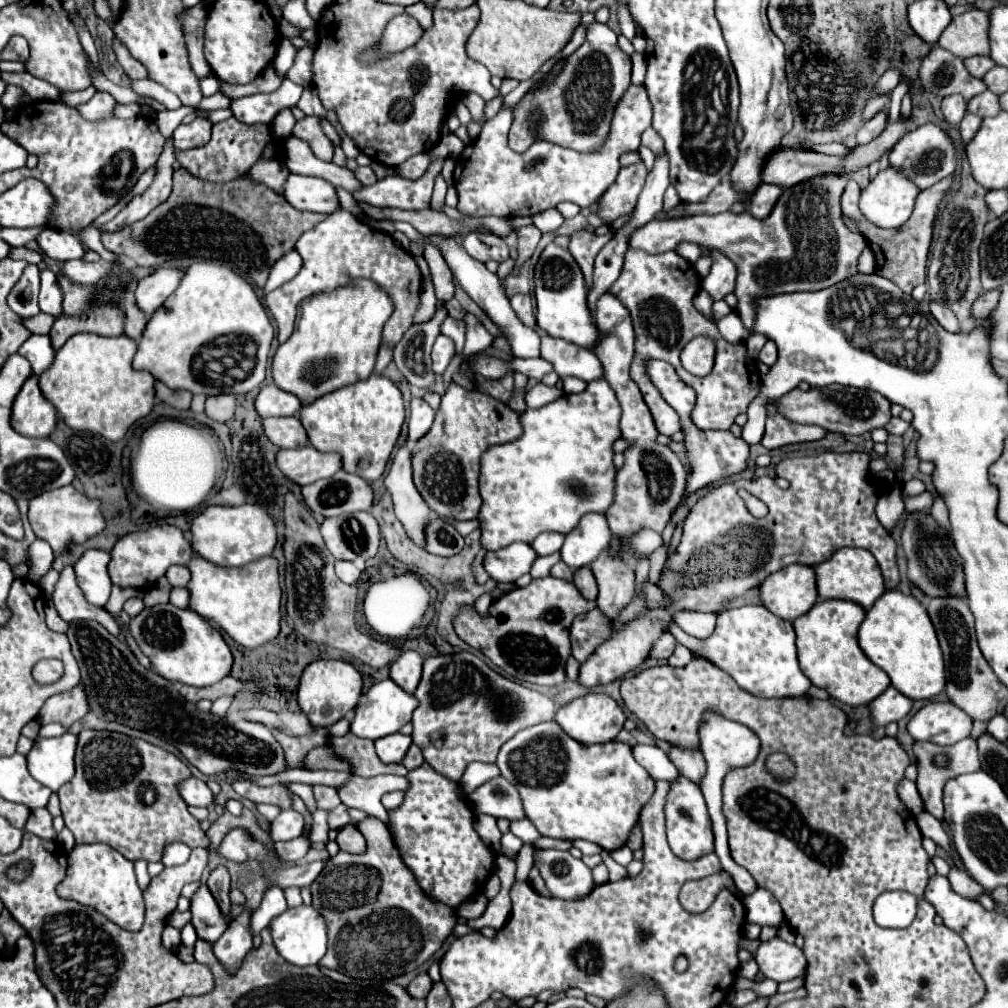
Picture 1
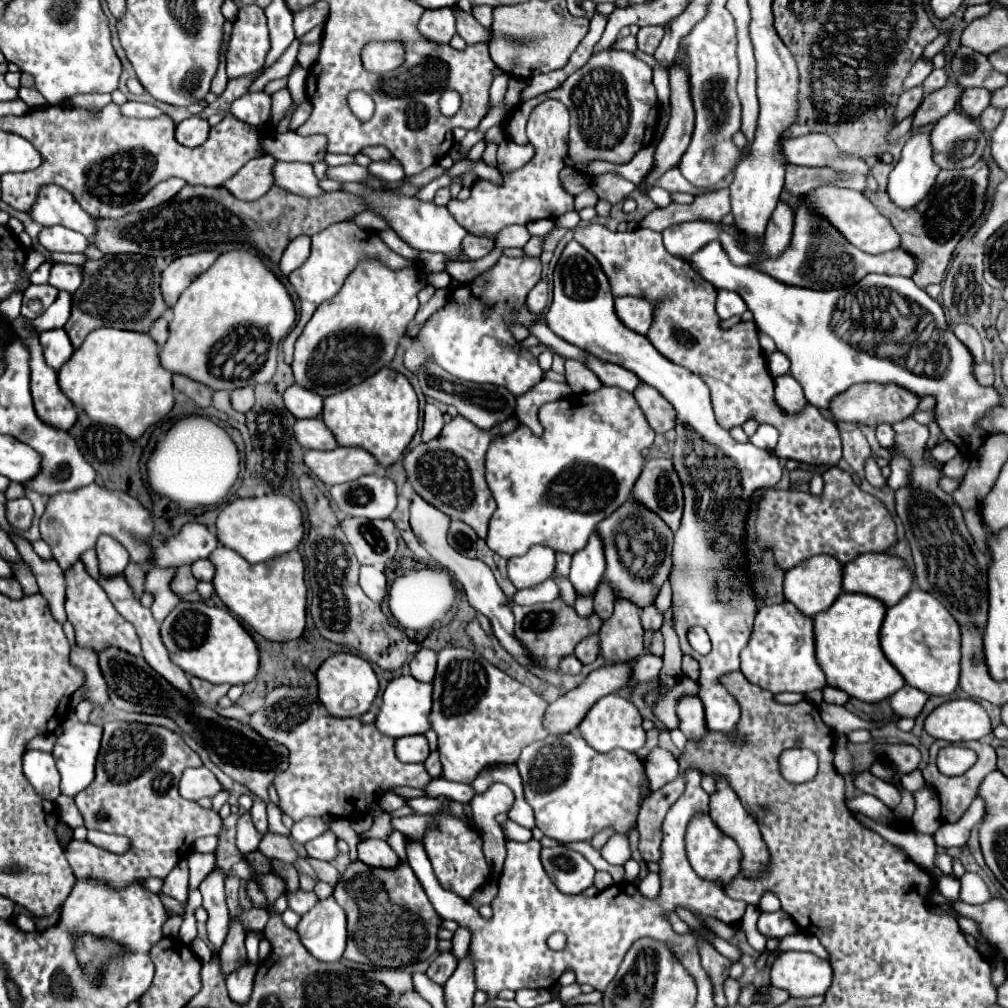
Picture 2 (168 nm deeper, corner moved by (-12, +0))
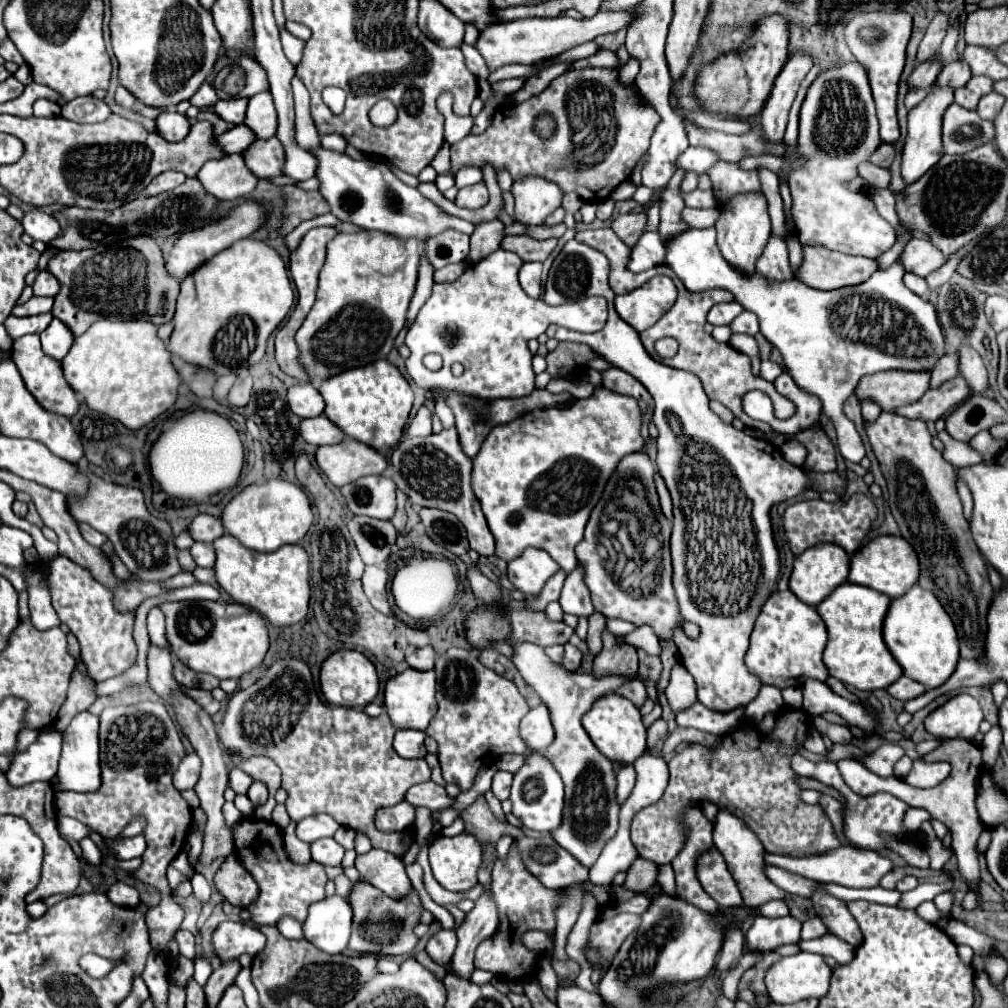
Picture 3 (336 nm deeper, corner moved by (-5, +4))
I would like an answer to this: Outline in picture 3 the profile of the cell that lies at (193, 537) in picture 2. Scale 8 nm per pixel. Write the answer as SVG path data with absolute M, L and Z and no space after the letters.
M197 515L189 525L189 533L191 533L193 541L213 543L217 537L221 537L225 533L225 529L221 525L221 519L211 517L211 515Z

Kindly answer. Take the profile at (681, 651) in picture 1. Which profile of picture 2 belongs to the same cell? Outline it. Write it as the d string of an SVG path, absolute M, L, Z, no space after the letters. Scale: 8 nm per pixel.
M684 655L682 671L684 671L684 677L690 677L690 679L698 679L698 673L700 673L698 663L696 663L692 657L688 657L688 655Z

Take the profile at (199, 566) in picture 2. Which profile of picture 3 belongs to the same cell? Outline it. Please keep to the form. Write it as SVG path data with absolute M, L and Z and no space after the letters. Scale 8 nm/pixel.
M193 543L191 555L193 555L197 567L207 567L207 569L211 569L211 567L215 565L215 551L213 551L211 545L205 545L205 543Z

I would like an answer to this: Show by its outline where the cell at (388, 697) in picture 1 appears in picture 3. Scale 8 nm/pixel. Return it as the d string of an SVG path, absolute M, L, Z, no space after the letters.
M407 667L403 673L391 677L385 685L385 709L387 715L391 719L391 723L397 729L419 729L425 731L429 721L433 719L435 711L437 711L437 703L435 703L435 675L433 671L413 671L411 667Z

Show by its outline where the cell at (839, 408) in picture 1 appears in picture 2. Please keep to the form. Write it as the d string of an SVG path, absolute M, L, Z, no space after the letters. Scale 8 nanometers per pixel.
M862 383L862 385L852 385L848 391L840 393L832 401L832 415L838 421L852 421L852 423L866 423L866 425L880 425L880 423L898 423L906 417L910 417L920 403L920 397L912 395L912 391L904 387L896 387L894 383L890 385L880 385L880 383Z

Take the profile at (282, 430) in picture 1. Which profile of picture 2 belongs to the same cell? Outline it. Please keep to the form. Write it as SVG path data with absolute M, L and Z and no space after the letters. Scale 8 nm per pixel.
M322 417L300 419L294 425L294 435L304 449L334 449L338 443Z

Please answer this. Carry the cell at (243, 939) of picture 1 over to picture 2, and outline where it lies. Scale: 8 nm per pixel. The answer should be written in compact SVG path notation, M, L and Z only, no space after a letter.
M246 963L246 967L230 973L226 977L226 985L228 985L228 995L234 1003L248 1003L250 995L252 995L252 985L254 985L254 975L256 975L256 965Z

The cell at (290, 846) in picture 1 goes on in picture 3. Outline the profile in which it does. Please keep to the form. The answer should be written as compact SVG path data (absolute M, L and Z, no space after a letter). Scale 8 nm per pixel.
M323 837L311 843L311 857L321 865L341 865L345 849L331 837Z

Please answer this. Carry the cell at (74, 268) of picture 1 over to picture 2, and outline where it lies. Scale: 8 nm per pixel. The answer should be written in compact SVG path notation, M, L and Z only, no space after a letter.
M52 265L50 269L50 277L48 277L48 285L56 287L58 291L66 291L66 293L74 293L82 283L82 267L78 265Z

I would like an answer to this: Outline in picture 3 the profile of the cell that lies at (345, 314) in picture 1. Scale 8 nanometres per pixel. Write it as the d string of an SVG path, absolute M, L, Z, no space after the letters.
M381 231L339 233L329 243L315 305L295 335L299 363L311 383L317 381L319 385L329 377L389 355L415 293L419 257L421 245L417 239L397 243Z

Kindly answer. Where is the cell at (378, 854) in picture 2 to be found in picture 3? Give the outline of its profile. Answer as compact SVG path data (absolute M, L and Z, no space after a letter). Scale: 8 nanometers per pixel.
M371 849L369 853L357 855L355 867L363 879L393 899L401 899L411 891L411 881L405 875L403 861L389 851Z

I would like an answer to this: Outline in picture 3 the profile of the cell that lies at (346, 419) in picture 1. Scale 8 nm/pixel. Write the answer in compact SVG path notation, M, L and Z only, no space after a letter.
M389 361L369 363L369 367L357 367L357 371L345 371L345 375L337 375L337 379L327 379L321 383L319 393L325 399L327 419L333 421L345 437L353 437L375 451L397 447L413 407L411 385Z

